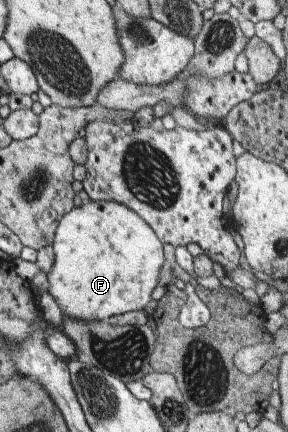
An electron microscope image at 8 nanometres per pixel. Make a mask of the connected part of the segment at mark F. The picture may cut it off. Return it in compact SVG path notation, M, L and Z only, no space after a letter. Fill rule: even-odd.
M90 201L88 204L82 204L80 208L70 210L70 212L60 220L51 247L53 248L55 260L52 269L47 273L47 292L52 295L52 298L56 301L58 307L60 307L64 317L78 321L105 321L115 315L144 310L145 306L151 300L152 291L158 285L158 275L165 263L163 243L158 239L154 230L152 230L152 228L132 210L129 210L126 206L115 201Z

